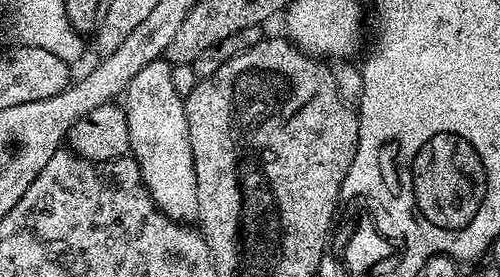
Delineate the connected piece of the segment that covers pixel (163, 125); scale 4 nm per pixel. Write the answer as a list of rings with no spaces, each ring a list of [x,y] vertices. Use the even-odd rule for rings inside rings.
[[[159,59],[148,63],[136,74],[131,84],[124,90],[124,108],[128,119],[128,131],[132,134],[132,153],[140,159],[142,177],[148,183],[150,197],[158,204],[158,210],[172,221],[190,223],[198,215],[198,184],[196,171],[190,159],[190,136],[188,119],[184,115],[184,99],[174,92],[172,75],[165,60]]]

